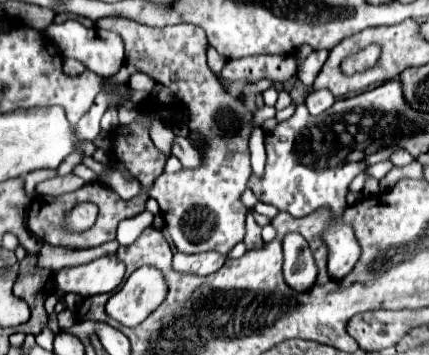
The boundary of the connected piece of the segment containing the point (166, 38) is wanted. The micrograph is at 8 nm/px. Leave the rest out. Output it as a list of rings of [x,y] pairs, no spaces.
[[[125,17],[99,19],[97,27],[115,31],[123,39],[125,63],[135,65],[157,83],[169,87],[181,99],[181,103],[185,103],[183,115],[189,129],[195,133],[195,139],[201,137],[205,141],[203,167],[161,175],[151,191],[143,190],[137,178],[128,180],[113,165],[107,166],[103,181],[122,199],[129,200],[143,192],[157,199],[161,217],[177,251],[217,251],[227,255],[245,237],[247,209],[239,197],[247,189],[247,179],[251,175],[249,135],[253,131],[253,111],[241,99],[231,97],[209,69],[205,57],[207,37],[201,27],[191,23],[149,27]]]

